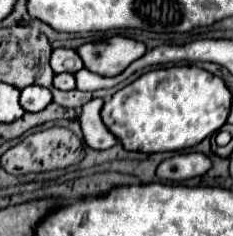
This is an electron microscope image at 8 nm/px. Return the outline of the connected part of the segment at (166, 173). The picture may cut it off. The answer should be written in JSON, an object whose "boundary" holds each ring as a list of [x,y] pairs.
{"boundary":[[[186,153],[186,155],[174,155],[158,165],[156,175],[160,179],[168,181],[186,181],[192,177],[200,177],[212,169],[210,157],[204,153]]]}

